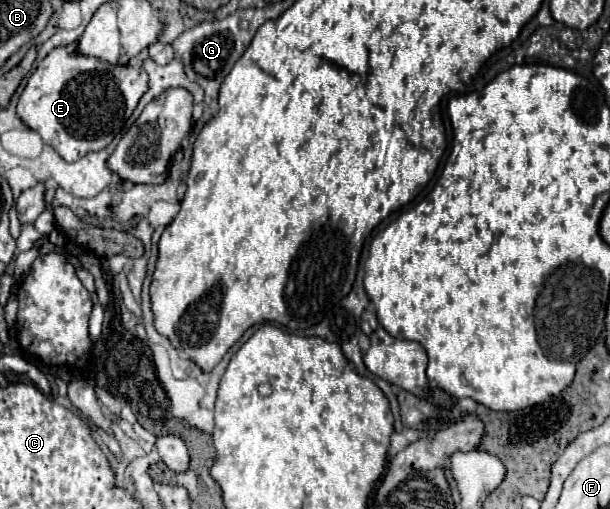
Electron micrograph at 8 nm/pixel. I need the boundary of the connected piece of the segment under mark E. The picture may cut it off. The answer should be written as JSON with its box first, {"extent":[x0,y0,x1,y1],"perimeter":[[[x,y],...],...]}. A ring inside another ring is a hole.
{"extent":[16,47,148,163],"perimeter":[[[58,47],[32,71],[16,111],[26,127],[38,131],[46,145],[54,147],[64,161],[72,163],[82,159],[88,151],[106,147],[122,133],[126,119],[132,115],[146,89],[148,75],[140,67],[130,69],[126,65],[112,65],[96,57],[72,55],[68,47]]]}

